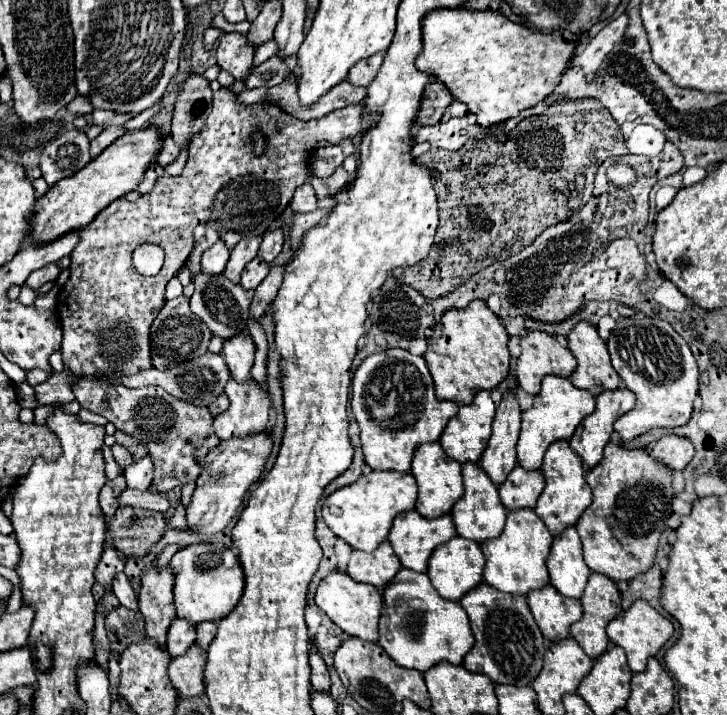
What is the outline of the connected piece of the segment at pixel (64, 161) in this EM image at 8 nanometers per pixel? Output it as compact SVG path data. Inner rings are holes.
M68 130L64 136L52 140L40 156L42 178L48 186L54 186L58 180L82 170L90 162L88 146L90 140L80 130Z

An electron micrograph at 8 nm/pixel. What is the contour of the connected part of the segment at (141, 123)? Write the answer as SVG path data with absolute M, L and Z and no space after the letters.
M154 104L152 108L148 108L148 110L140 112L138 116L130 118L130 120L124 124L124 128L126 128L126 130L142 130L142 128L148 126L148 122L152 120L152 116L154 116L156 112L160 112L160 104Z

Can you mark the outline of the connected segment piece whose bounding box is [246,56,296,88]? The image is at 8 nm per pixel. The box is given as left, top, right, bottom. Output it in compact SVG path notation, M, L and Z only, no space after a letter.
M274 56L274 58L266 60L264 64L260 64L260 66L248 76L246 88L256 88L256 86L266 86L266 88L270 88L270 86L274 86L274 84L280 84L280 82L284 80L282 76L284 76L286 72L294 70L294 68L296 68L296 56L284 60L284 64L282 64L280 58Z

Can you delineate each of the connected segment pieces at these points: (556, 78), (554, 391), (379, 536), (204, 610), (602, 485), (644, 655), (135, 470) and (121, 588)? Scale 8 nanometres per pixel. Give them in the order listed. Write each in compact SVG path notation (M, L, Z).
M432 10L422 22L422 52L416 58L416 68L422 72L430 72L438 82L444 82L452 96L468 106L472 114L476 114L478 124L488 128L500 124L512 116L518 116L522 110L536 106L544 98L552 94L552 90L560 84L562 74L566 72L576 42L566 42L558 32L536 32L526 26L510 22L502 12L494 10Z
M546 376L542 380L542 390L534 396L534 406L522 414L522 430L518 438L518 464L524 468L540 468L546 448L560 438L570 438L576 426L594 412L596 400L588 390L576 388L564 376Z
M372 470L370 474L362 474L356 482L342 486L334 490L326 500L322 508L322 518L330 526L330 530L346 540L352 548L372 552L380 542L386 540L392 520L398 512L412 510L416 504L418 488L416 488L416 478L410 472L376 472Z
M190 544L180 548L170 560L174 572L174 608L176 618L184 618L194 626L202 624L204 620L222 620L228 616L232 608L236 608L242 588L244 588L244 574L238 562L238 556L224 548L216 548L212 544Z
M612 440L606 444L602 462L596 464L596 468L590 468L586 474L586 482L594 492L594 500L576 524L584 546L584 560L592 572L606 574L618 582L632 580L654 566L660 534L666 530L666 520L672 516L672 498L676 494L672 488L672 478L674 472L668 472L660 460L652 460L648 448L624 448Z
M636 600L624 614L616 616L608 624L606 632L608 632L608 638L614 644L624 648L624 652L628 656L630 670L632 672L642 672L646 668L646 660L650 656L654 656L666 644L666 640L674 634L674 626L672 626L672 622L668 618L664 618L660 612L656 612L646 600Z
M146 456L140 462L132 462L130 466L124 468L124 476L126 476L126 484L128 488L136 488L136 490L148 490L152 476L154 476L154 464L152 460Z
M120 572L120 574L114 576L112 590L114 590L114 594L118 596L118 600L120 600L120 604L122 604L124 608L130 608L130 610L134 610L134 612L138 610L138 598L136 598L136 594L134 594L134 590L132 590L126 574Z

